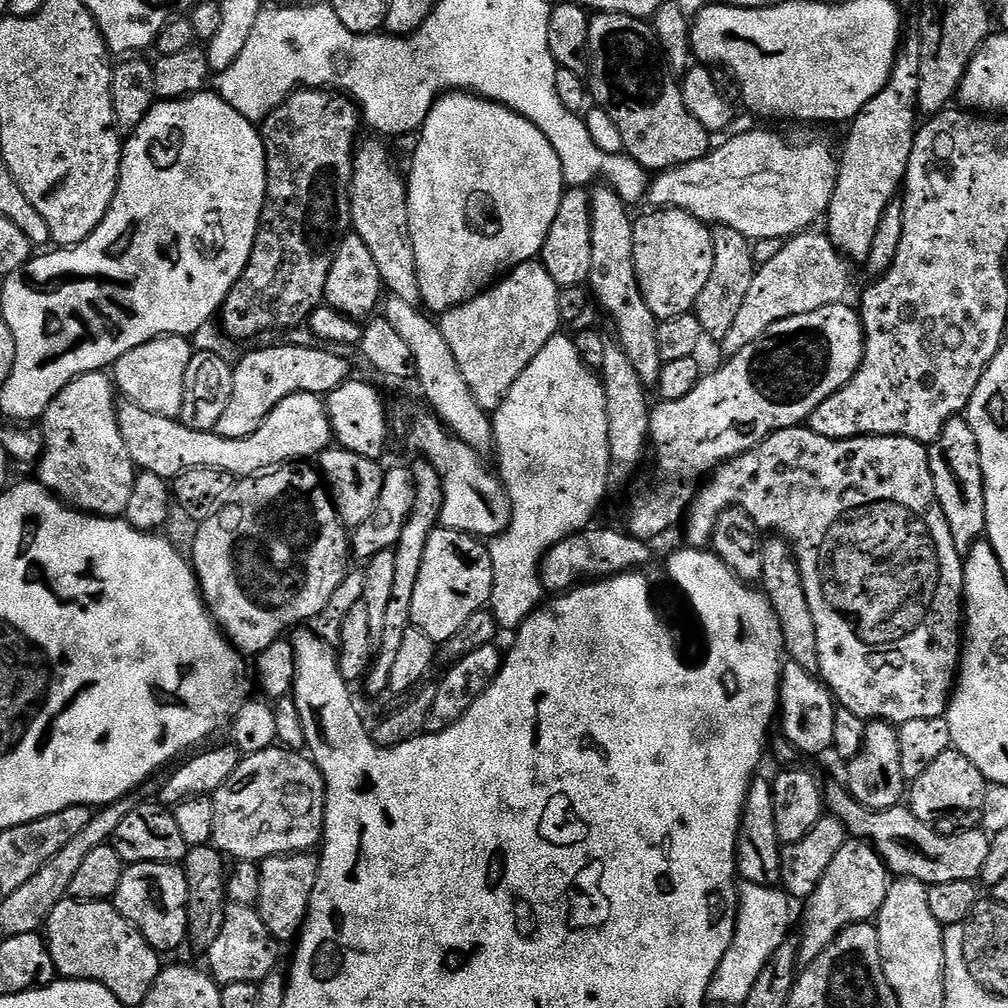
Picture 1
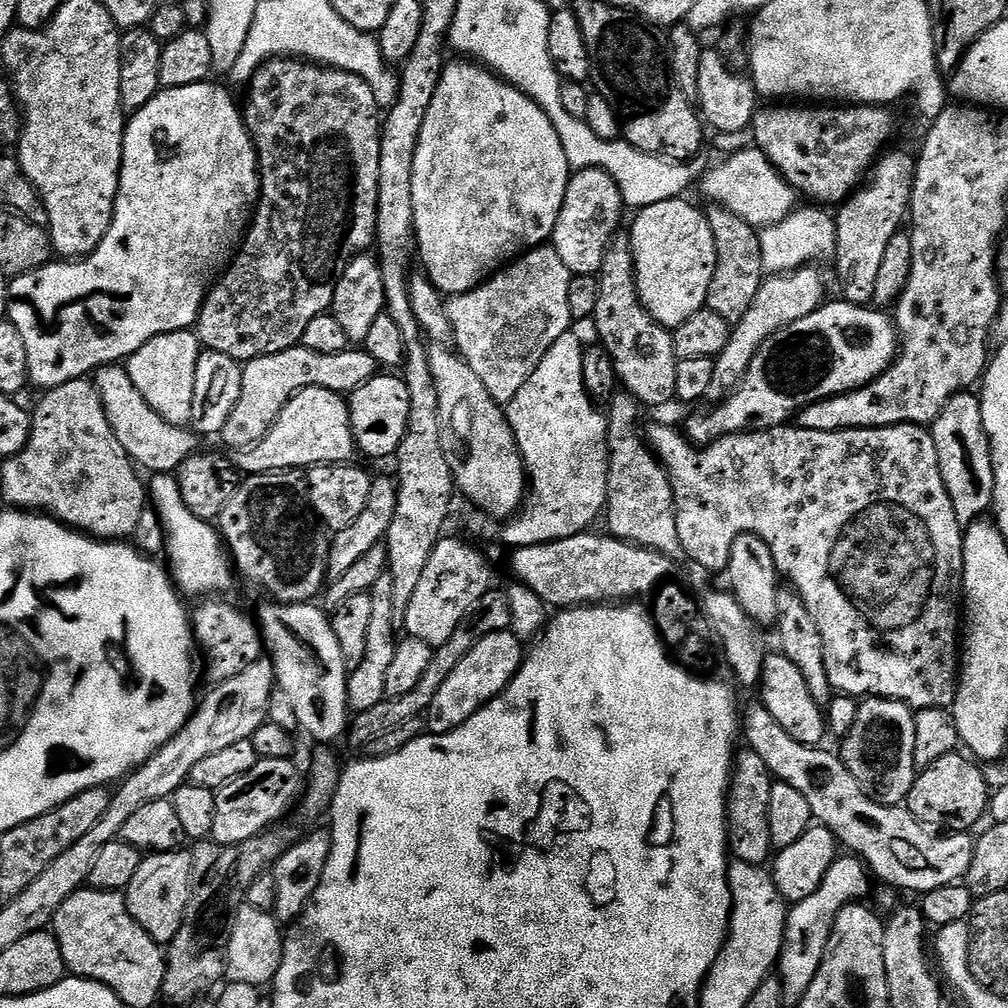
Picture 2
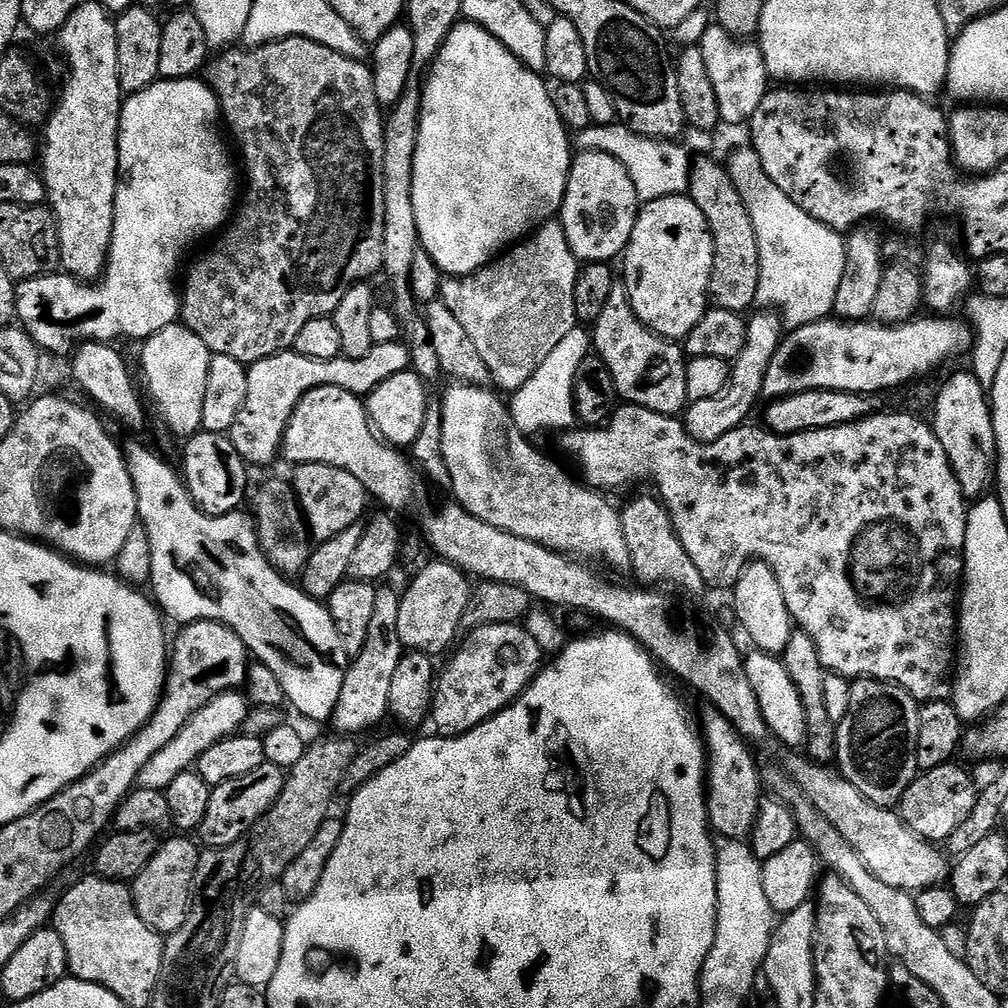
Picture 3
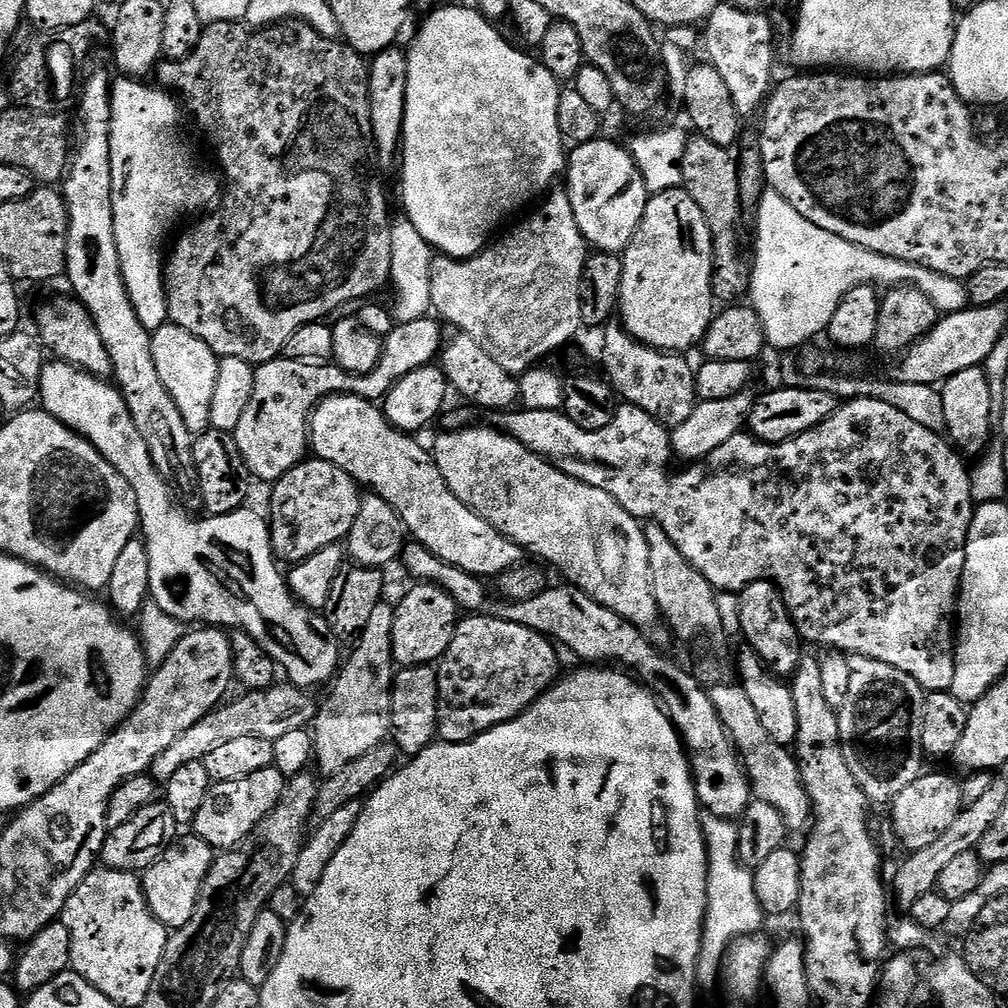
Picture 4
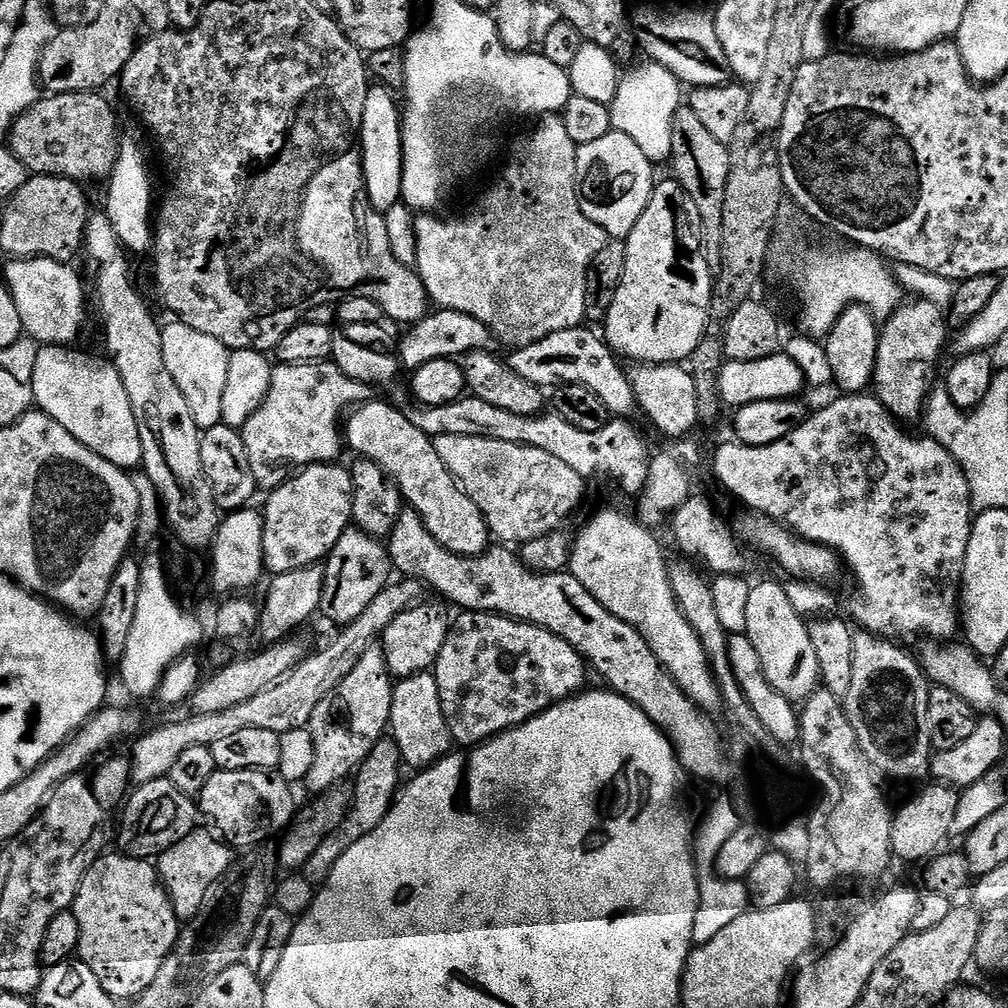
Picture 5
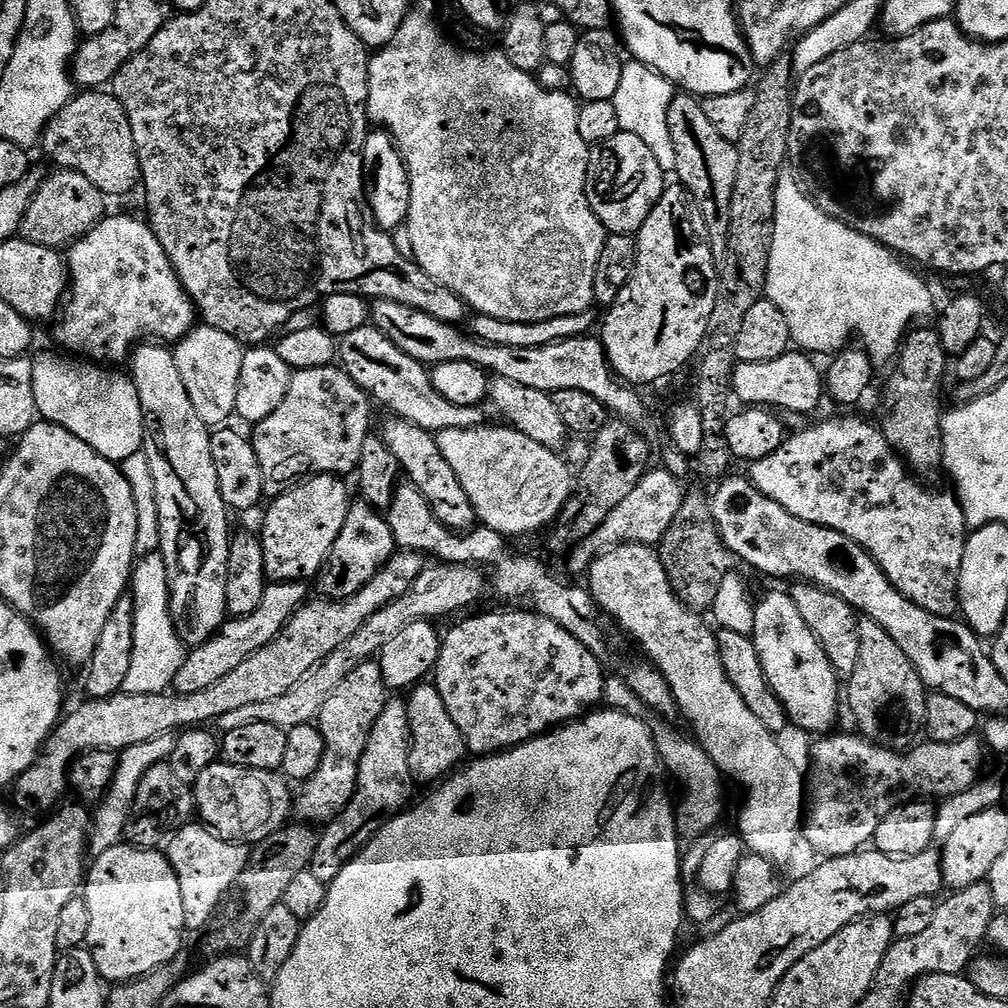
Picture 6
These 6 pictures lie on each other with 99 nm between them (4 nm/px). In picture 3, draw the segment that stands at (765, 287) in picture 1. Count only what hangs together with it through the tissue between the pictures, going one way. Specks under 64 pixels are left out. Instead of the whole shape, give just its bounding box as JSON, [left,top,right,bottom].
[683,310,782,444]

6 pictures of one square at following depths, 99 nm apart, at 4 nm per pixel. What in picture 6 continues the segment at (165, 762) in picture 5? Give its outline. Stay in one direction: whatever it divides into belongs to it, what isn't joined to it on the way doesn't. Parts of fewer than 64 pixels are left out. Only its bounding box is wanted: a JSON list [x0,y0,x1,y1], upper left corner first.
[90,562,486,857]

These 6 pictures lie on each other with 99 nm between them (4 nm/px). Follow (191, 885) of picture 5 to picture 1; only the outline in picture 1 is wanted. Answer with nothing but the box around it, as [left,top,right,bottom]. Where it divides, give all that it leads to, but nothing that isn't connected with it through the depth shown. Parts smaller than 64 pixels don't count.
[114,862,188,954]

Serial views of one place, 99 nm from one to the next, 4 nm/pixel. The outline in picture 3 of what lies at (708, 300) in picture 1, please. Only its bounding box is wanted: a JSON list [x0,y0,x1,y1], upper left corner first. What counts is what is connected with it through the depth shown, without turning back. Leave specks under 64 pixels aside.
[687,158,759,313]

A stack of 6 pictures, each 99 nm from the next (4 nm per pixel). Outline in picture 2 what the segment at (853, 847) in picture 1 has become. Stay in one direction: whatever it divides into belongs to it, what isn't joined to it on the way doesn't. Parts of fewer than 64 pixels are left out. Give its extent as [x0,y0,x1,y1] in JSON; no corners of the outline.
[778,854,870,1005]

